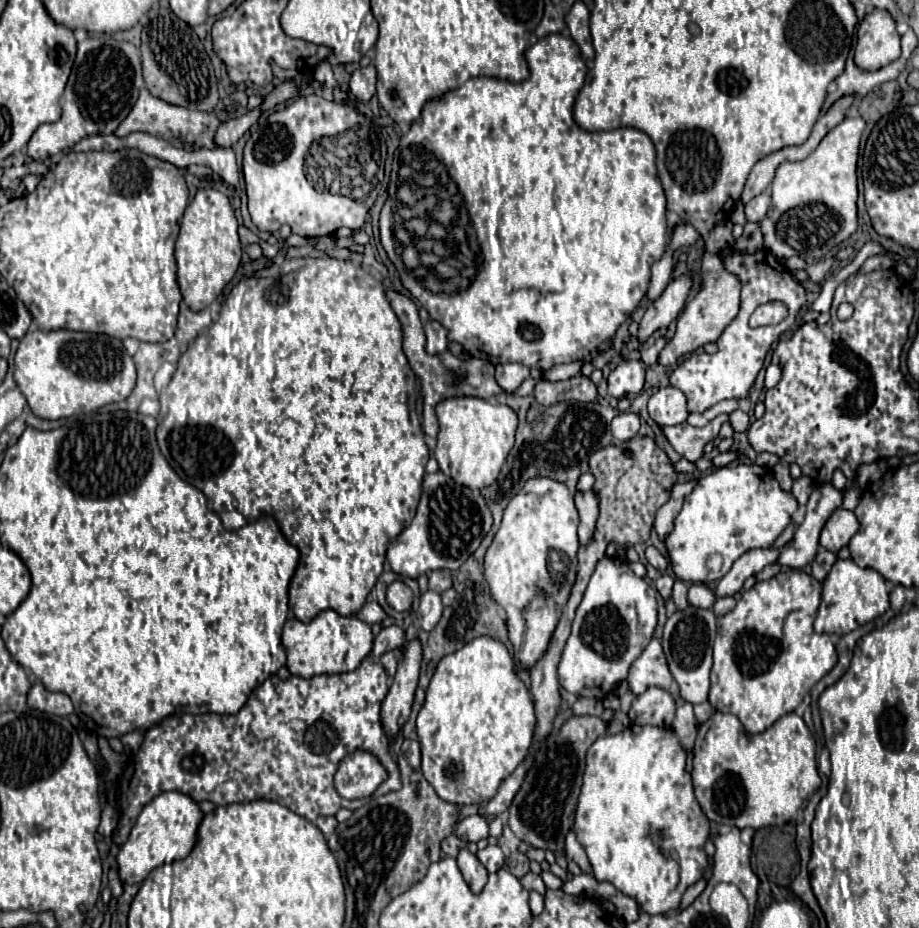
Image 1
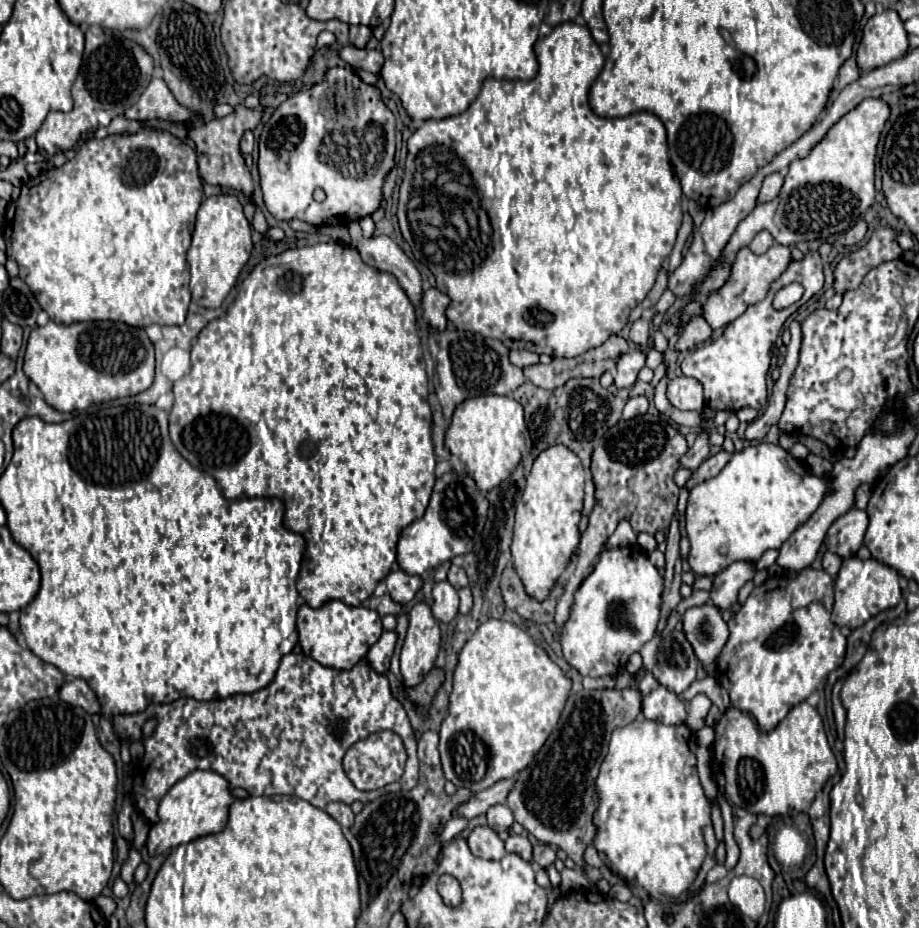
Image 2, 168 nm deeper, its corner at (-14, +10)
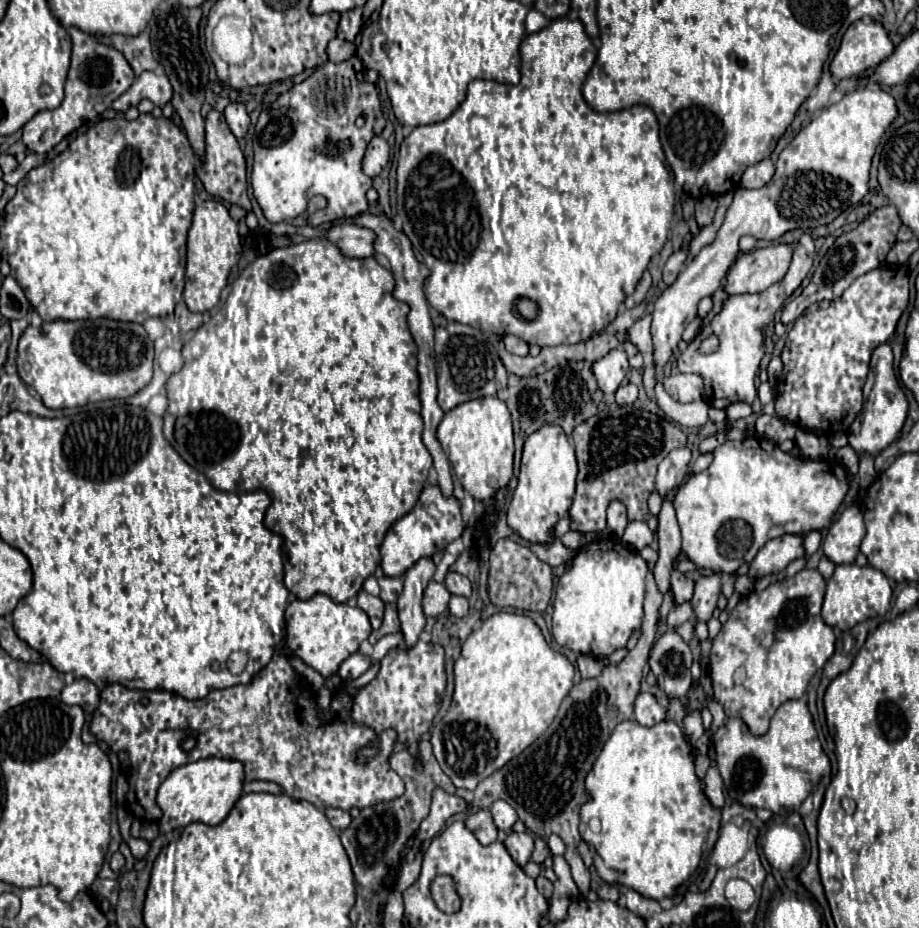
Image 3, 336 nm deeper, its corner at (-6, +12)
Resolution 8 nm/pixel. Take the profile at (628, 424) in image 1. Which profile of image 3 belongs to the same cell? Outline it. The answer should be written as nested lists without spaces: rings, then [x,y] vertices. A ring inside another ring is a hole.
[[[624,382],[624,384],[618,386],[618,390],[616,390],[616,402],[620,406],[632,404],[636,398],[638,398],[638,388],[632,382]]]

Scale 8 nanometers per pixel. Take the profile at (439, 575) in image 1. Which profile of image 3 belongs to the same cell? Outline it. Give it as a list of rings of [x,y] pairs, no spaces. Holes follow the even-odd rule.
[[[448,572],[448,576],[446,576],[446,582],[444,582],[444,584],[448,586],[448,592],[450,592],[450,594],[470,598],[472,586],[470,586],[468,578],[464,578],[462,574],[458,574],[458,572]]]

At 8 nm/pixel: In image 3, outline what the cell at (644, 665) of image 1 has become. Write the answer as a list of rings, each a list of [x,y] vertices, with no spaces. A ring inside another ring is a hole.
[[[676,630],[662,634],[650,652],[650,670],[656,674],[658,686],[668,696],[678,698],[684,708],[688,708],[688,692],[692,688],[690,664],[690,648]]]

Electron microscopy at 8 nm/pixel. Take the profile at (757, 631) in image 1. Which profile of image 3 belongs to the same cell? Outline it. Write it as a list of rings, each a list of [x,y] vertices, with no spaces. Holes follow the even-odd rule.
[[[804,568],[792,578],[774,582],[766,590],[752,592],[750,596],[746,596],[730,612],[728,620],[722,624],[720,634],[714,638],[710,652],[710,678],[714,684],[714,698],[720,702],[728,718],[734,718],[738,714],[754,736],[762,736],[768,730],[770,718],[774,716],[780,704],[804,696],[810,678],[834,654],[836,636],[820,616],[824,592],[826,580],[822,578],[822,574],[818,570]],[[740,666],[746,668],[746,680],[742,684],[734,684],[732,676]]]

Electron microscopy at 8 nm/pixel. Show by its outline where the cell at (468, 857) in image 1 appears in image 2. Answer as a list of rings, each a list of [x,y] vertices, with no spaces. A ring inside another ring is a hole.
[[[478,826],[472,830],[468,836],[468,848],[474,856],[480,856],[484,860],[500,860],[506,854],[504,842],[488,826]]]

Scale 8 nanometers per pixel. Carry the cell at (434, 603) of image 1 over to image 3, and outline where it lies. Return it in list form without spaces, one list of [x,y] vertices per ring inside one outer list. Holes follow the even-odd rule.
[[[430,582],[424,590],[424,598],[422,598],[422,608],[426,616],[440,616],[442,612],[448,610],[448,600],[450,600],[450,592],[446,590],[444,584],[438,582]]]

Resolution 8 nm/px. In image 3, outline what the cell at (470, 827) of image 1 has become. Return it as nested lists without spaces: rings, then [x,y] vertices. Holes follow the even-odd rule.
[[[504,800],[494,802],[494,804],[490,806],[490,812],[492,812],[494,824],[496,824],[500,830],[504,830],[504,832],[510,832],[512,826],[514,826],[514,822],[518,820],[516,810],[514,810],[508,802],[504,802]]]

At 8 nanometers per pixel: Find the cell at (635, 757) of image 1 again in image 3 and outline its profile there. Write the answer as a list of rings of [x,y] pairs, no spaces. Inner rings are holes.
[[[632,720],[618,724],[586,776],[590,800],[580,808],[580,834],[603,861],[601,871],[596,870],[598,876],[614,870],[618,874],[615,883],[624,876],[622,884],[646,898],[662,900],[674,896],[696,872],[710,828],[722,824],[722,812],[708,802],[700,786],[702,782],[694,772],[692,746],[676,722],[664,720],[650,728]]]

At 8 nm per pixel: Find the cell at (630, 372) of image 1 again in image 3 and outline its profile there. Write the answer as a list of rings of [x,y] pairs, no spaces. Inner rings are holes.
[[[616,348],[608,352],[600,362],[592,364],[592,374],[602,392],[616,392],[616,388],[624,382],[628,368],[630,366],[628,366],[626,352]]]

